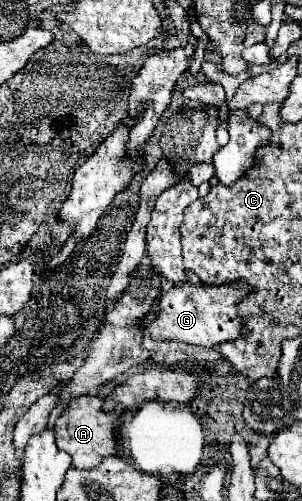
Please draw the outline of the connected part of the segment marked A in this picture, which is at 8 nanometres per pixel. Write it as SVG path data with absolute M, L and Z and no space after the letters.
M79 396L73 398L63 414L55 422L55 444L73 458L75 468L95 468L103 456L115 454L115 430L119 426L119 414L103 410L101 396Z

